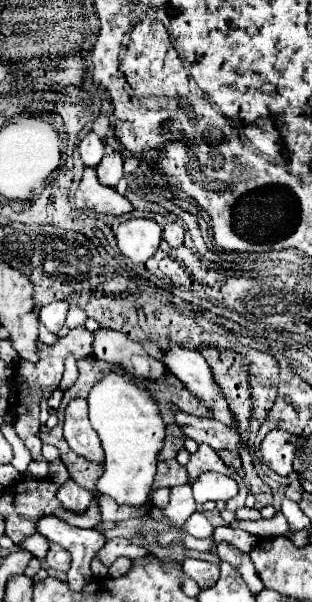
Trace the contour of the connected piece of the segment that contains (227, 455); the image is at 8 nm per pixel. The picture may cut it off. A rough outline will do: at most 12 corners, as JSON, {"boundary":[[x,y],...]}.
{"boundary":[[218,451],[220,459],[234,471],[242,469],[240,455]]}

